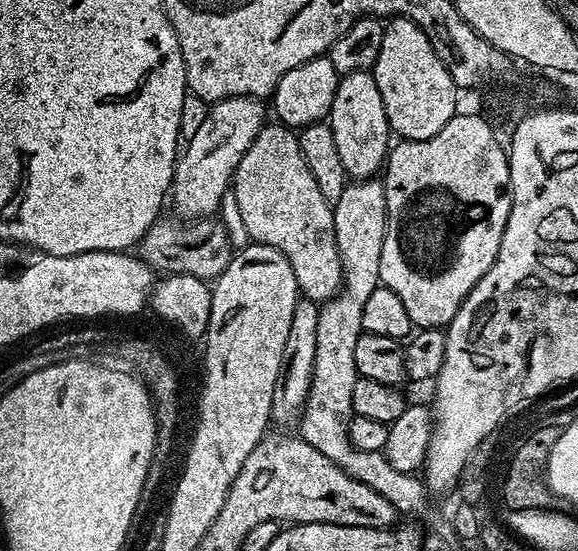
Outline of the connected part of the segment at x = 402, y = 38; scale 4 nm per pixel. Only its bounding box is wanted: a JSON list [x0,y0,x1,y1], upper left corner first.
[372,17,460,141]

